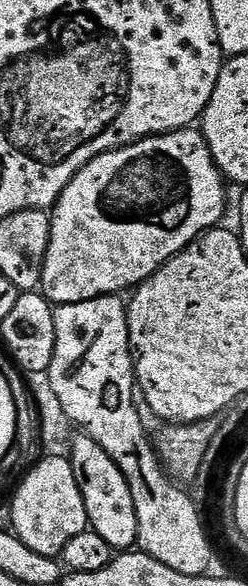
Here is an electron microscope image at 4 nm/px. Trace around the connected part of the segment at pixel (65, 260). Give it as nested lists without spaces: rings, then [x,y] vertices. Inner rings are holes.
[[[195,127],[179,128],[176,132],[167,132],[165,136],[148,136],[144,140],[136,140],[132,144],[127,144],[125,148],[115,148],[112,152],[103,152],[82,170],[78,170],[76,177],[68,183],[66,190],[62,190],[62,194],[51,209],[50,242],[46,250],[42,278],[40,279],[42,294],[49,304],[59,306],[86,302],[88,299],[98,299],[99,296],[124,294],[124,291],[127,293],[129,290],[135,289],[145,280],[149,280],[161,266],[179,254],[187,244],[192,244],[201,234],[217,227],[223,221],[220,219],[224,216],[224,187],[226,187],[226,181],[221,176],[220,169],[212,161],[208,144],[204,140],[204,133]]]

